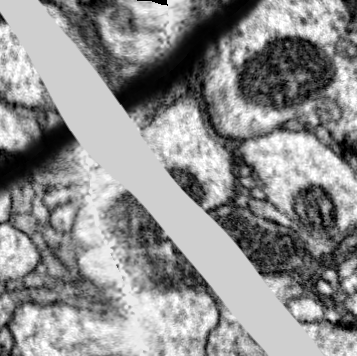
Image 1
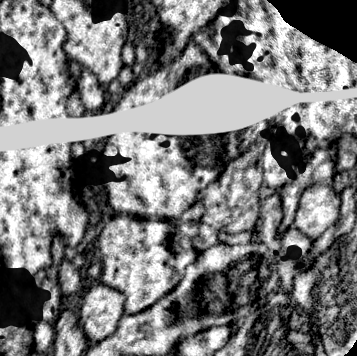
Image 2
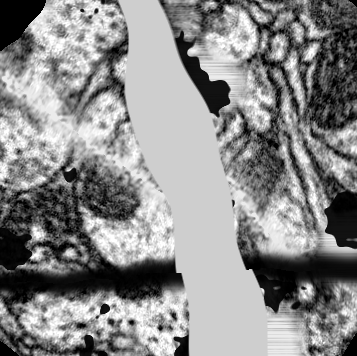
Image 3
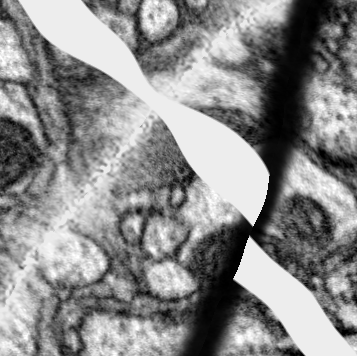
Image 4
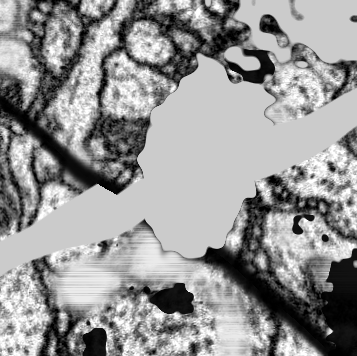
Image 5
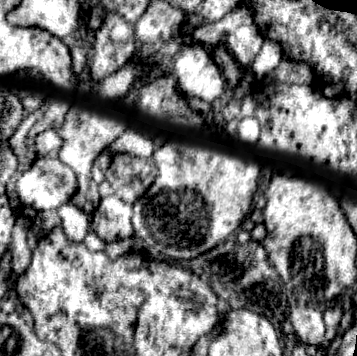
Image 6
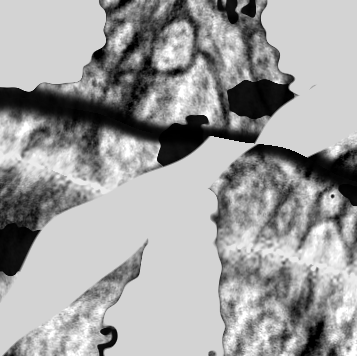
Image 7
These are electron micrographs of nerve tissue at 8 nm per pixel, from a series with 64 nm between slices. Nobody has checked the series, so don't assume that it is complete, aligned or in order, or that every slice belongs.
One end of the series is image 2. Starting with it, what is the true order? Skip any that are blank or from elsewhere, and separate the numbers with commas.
2, 7, 5, 6, 3, 4, 1

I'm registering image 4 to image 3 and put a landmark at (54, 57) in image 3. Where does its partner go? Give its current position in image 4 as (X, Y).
(157, 354)

